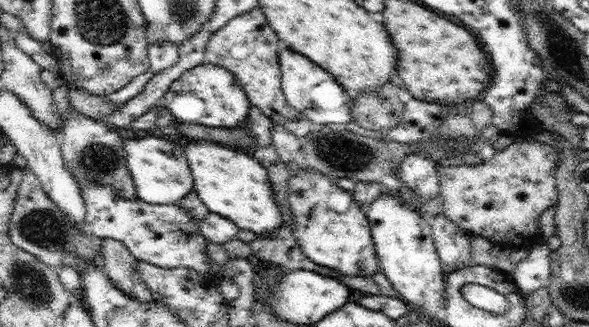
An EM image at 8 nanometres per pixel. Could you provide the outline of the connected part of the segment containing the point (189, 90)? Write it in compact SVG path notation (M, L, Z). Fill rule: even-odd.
M203 62L190 68L171 83L162 103L171 115L182 124L201 124L209 127L236 128L249 116L251 104L247 93L232 72L222 66Z

